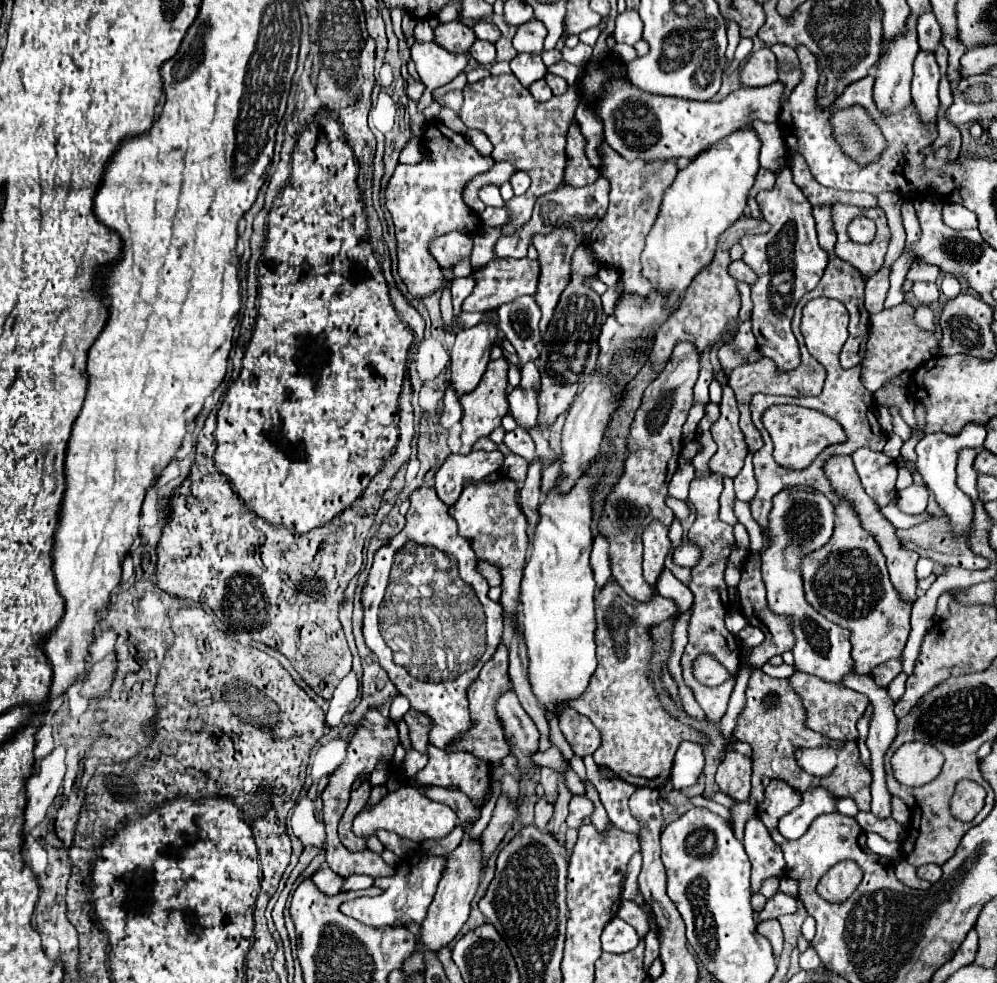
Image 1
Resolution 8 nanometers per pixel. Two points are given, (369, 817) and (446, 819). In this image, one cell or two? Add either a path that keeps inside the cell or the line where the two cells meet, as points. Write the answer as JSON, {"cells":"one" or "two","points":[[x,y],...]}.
{"cells":"one","points":[[387,809]]}

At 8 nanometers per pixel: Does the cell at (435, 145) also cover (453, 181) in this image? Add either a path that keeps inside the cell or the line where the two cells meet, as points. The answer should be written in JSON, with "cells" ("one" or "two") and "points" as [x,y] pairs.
{"cells":"one","points":[[445,169]]}

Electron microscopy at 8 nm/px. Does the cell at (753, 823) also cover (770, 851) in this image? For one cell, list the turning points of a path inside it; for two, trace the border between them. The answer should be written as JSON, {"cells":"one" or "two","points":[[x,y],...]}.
{"cells":"one","points":[[763,836]]}

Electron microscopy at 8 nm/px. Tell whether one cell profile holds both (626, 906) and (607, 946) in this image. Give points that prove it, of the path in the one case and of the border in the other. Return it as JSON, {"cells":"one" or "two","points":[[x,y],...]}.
{"cells":"two","points":[[617,916],[619,918],[622,918],[625,922],[628,922],[628,924],[630,924],[637,931],[637,933],[642,936]]}

